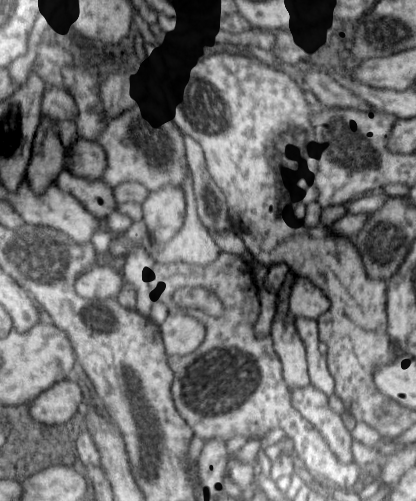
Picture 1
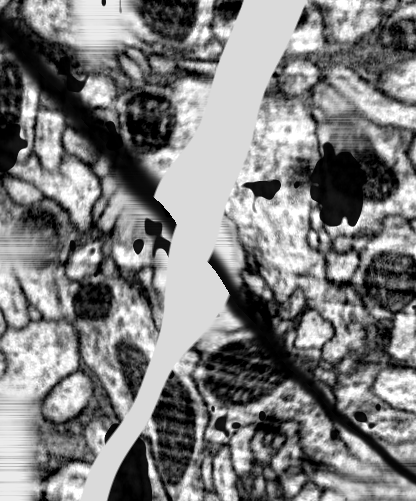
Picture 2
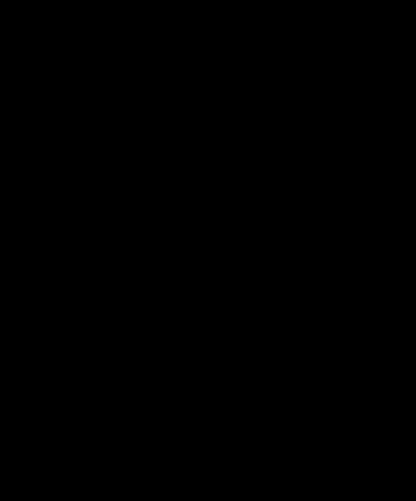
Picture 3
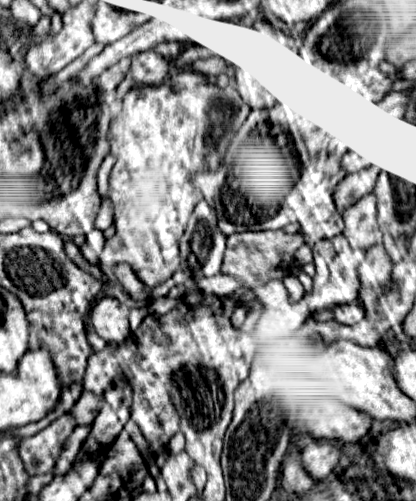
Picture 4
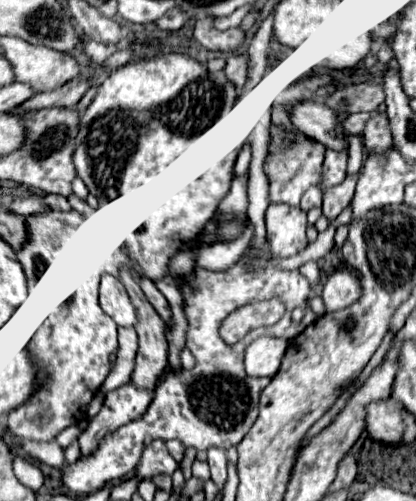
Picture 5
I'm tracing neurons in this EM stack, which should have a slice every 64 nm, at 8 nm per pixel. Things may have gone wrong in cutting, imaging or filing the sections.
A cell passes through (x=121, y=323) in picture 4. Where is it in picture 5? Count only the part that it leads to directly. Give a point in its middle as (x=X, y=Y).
(x=116, y=305)

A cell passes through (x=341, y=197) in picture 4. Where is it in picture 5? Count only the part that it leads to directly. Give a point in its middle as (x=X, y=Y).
(x=335, y=200)

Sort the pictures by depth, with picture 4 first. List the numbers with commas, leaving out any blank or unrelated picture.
4, 2, 1, 5

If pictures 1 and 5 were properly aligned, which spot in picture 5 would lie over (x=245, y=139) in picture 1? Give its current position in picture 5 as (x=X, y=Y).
(x=152, y=137)

